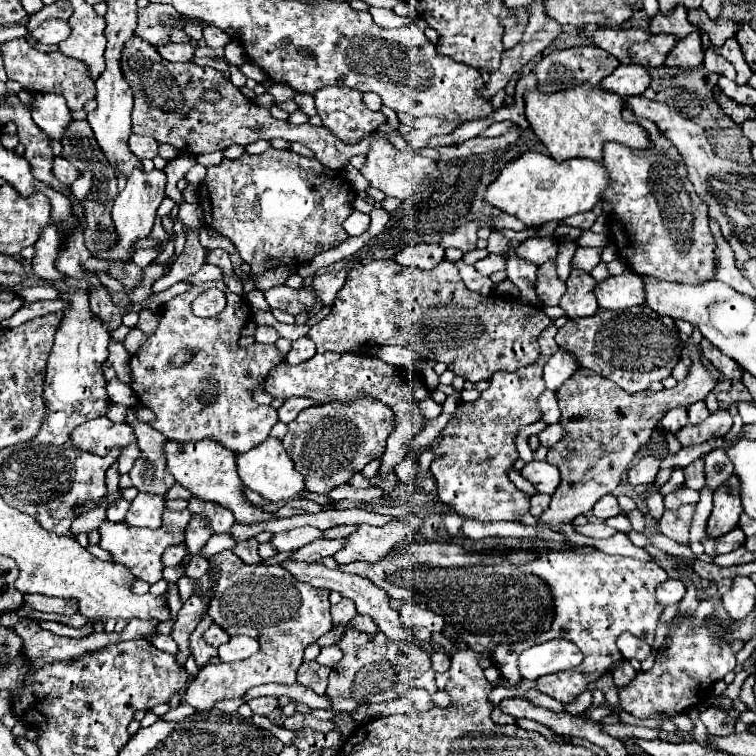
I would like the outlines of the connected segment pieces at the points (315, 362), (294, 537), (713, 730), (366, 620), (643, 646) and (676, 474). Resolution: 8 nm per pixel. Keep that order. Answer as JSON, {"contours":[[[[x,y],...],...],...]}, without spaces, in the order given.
{"contours":[[[[323,353],[315,355],[305,363],[289,365],[281,361],[281,365],[275,365],[265,383],[263,389],[271,397],[289,399],[289,397],[311,397],[317,403],[355,403],[359,397],[371,397],[387,407],[391,407],[395,415],[395,427],[393,433],[387,439],[387,449],[381,455],[381,467],[375,477],[371,477],[373,487],[379,487],[391,473],[395,473],[397,465],[403,461],[405,453],[409,451],[407,443],[411,437],[423,431],[425,417],[419,409],[419,403],[429,397],[429,389],[421,381],[421,373],[413,367],[395,367],[379,357],[367,357],[367,355],[355,355],[355,353]]],[[[303,527],[303,529],[291,529],[291,531],[283,531],[283,533],[273,535],[271,543],[279,553],[285,553],[285,551],[297,551],[303,545],[307,545],[319,537],[321,537],[319,529]]],[[[707,707],[705,711],[701,711],[701,721],[711,735],[727,735],[735,731],[735,719],[715,707]]],[[[355,615],[355,619],[351,619],[349,623],[357,625],[357,629],[361,629],[363,633],[377,633],[379,631],[377,623],[369,615]]],[[[623,633],[623,635],[617,639],[617,647],[619,647],[619,651],[623,653],[623,657],[625,657],[627,661],[631,661],[631,659],[645,661],[645,659],[651,655],[651,647],[649,647],[645,641],[641,641],[639,637],[629,635],[629,633]]],[[[674,468],[670,479],[660,488],[662,497],[673,492],[676,486],[682,485],[685,481],[685,476],[682,468]]]]}

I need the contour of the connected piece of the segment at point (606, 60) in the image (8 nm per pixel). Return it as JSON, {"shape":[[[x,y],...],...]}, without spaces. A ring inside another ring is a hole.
{"shape":[[[585,45],[585,47],[571,47],[571,49],[563,49],[563,51],[553,51],[551,55],[543,57],[535,65],[535,71],[537,71],[537,79],[539,79],[541,91],[543,93],[555,93],[559,89],[569,89],[569,87],[573,87],[577,83],[583,83],[583,81],[587,81],[591,85],[599,85],[617,67],[619,67],[617,57],[605,53],[599,47]]]}

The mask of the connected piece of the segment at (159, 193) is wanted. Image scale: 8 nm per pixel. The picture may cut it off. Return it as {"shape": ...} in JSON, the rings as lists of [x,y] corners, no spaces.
{"shape":[[[133,169],[133,173],[129,175],[127,179],[127,185],[125,189],[117,195],[115,203],[113,203],[113,209],[111,209],[111,215],[113,215],[113,225],[119,233],[119,243],[109,249],[109,251],[101,251],[97,253],[97,257],[101,259],[131,259],[131,245],[133,241],[137,239],[145,239],[155,223],[155,217],[157,217],[157,209],[165,197],[165,183],[167,183],[167,175],[165,171],[159,171],[159,169],[153,169],[153,171],[143,171],[143,169]]]}

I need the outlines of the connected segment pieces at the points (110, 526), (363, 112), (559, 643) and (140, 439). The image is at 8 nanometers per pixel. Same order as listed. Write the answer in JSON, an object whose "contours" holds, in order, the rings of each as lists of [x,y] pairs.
{"contours":[[[[185,509],[185,511],[165,511],[163,513],[163,525],[159,529],[137,529],[137,527],[131,527],[131,525],[125,525],[125,521],[121,523],[113,523],[109,519],[105,519],[101,525],[99,525],[99,535],[101,535],[101,541],[99,545],[103,549],[107,549],[111,555],[113,555],[113,561],[125,565],[131,569],[131,573],[147,583],[155,583],[161,579],[161,571],[163,571],[163,565],[161,565],[161,555],[165,549],[173,547],[173,545],[179,545],[185,537],[185,525],[191,521],[191,513]]],[[[325,87],[313,97],[323,125],[333,129],[333,133],[337,133],[337,137],[345,143],[359,141],[365,133],[375,131],[377,125],[385,121],[381,111],[369,111],[363,105],[361,93],[355,89]]],[[[551,639],[519,655],[519,671],[525,679],[539,679],[549,673],[573,669],[583,661],[583,653],[567,639]]],[[[127,407],[125,421],[133,427],[137,445],[141,449],[141,457],[135,461],[133,469],[129,471],[133,485],[139,491],[165,495],[165,491],[175,483],[173,475],[165,471],[165,441],[163,433],[157,433],[149,423],[137,419],[135,409]]]]}

